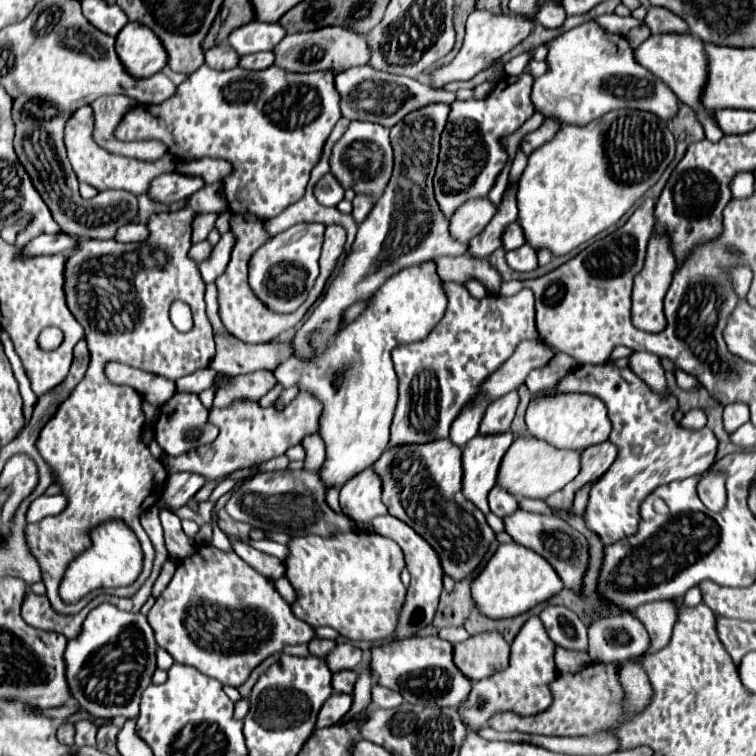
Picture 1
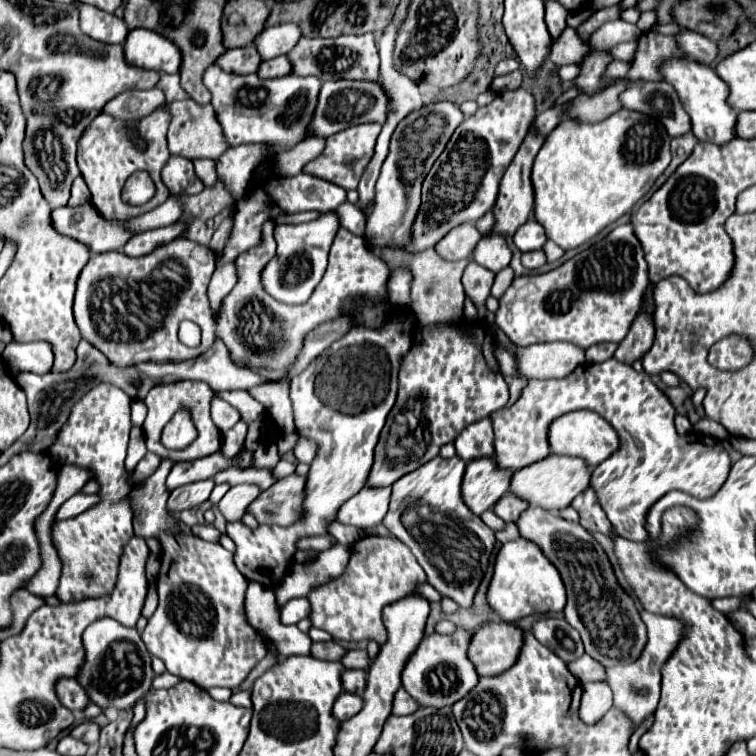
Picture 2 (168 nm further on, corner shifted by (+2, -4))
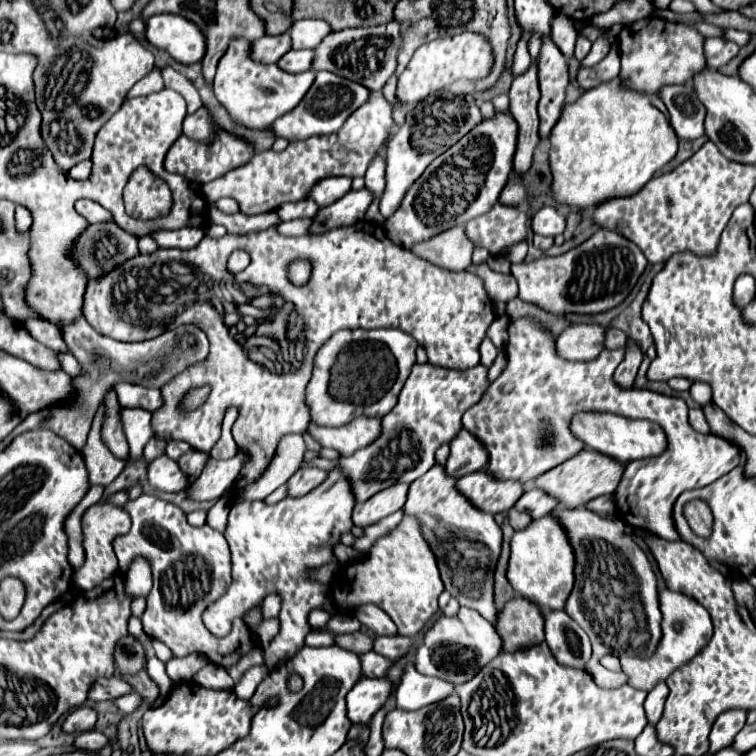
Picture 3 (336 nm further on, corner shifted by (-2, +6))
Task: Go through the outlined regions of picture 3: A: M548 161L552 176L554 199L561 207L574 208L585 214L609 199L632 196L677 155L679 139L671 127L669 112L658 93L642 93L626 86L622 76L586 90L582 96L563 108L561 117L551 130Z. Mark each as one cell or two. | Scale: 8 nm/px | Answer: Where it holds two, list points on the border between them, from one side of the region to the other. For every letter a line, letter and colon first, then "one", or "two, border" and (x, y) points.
A: one

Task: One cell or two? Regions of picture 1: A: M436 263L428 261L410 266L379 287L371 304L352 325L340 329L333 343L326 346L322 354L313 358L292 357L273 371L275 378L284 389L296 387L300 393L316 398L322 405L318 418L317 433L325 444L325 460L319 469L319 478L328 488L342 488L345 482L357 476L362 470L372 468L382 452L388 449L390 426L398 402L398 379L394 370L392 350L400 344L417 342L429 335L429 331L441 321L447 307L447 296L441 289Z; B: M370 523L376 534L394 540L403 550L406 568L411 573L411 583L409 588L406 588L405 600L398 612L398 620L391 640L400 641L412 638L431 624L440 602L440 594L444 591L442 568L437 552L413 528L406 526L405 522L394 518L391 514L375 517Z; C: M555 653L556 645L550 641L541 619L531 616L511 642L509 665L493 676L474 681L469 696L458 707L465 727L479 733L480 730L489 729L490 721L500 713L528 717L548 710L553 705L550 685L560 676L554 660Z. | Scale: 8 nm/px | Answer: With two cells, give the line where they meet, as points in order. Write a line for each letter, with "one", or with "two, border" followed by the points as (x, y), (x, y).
A: one
B: one
C: one

